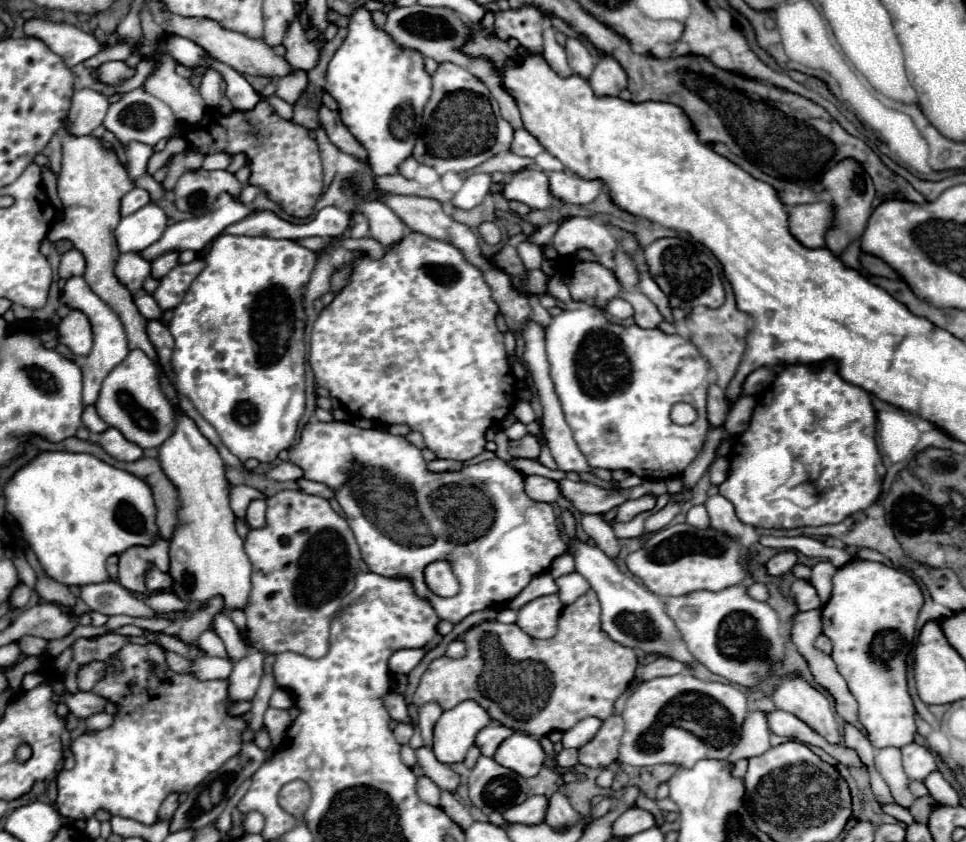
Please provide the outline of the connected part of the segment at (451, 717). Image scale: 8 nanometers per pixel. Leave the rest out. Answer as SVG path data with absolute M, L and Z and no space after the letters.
M465 700L445 710L433 728L433 754L443 764L461 762L475 742L479 730L491 724L491 718L479 704Z

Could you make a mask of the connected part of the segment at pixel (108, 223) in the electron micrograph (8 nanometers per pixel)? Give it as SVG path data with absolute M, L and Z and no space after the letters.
M65 130L59 132L63 138L63 170L57 180L57 192L63 202L63 220L55 224L47 238L51 242L57 240L69 240L73 246L85 256L87 268L85 268L85 282L89 288L105 302L109 304L121 318L129 342L129 350L143 350L151 360L157 362L157 354L145 334L147 320L139 314L133 296L123 288L115 274L115 262L119 258L119 248L115 242L113 230L117 228L121 216L119 216L119 202L121 198L135 188L135 182L129 178L127 170L119 164L117 156L113 152L107 152L101 148L99 140L93 136L69 136Z

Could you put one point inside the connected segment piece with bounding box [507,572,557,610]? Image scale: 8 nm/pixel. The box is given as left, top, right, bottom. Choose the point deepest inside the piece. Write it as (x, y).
(541, 585)

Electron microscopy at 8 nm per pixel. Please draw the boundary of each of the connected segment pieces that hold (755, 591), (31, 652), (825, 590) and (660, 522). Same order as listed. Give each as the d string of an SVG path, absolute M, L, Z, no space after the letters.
M753 582L753 584L749 584L749 596L753 598L753 600L759 600L759 602L767 602L769 600L769 590L767 590L767 586L765 584L761 584L761 582Z
M23 636L19 640L19 648L21 648L21 652L25 656L39 656L39 654L43 654L45 646L47 646L47 642L41 640L41 638L35 638L35 636Z
M819 562L817 566L813 566L813 574L811 574L811 584L815 586L819 598L821 598L821 604L825 606L831 598L831 590L833 590L833 574L837 572L837 568L831 564L831 562Z
M671 498L659 512L651 514L651 516L645 520L645 530L647 530L647 532L657 532L657 530L665 528L665 526L673 520L673 516L679 514L679 510L681 510L681 502L677 502L675 498Z

